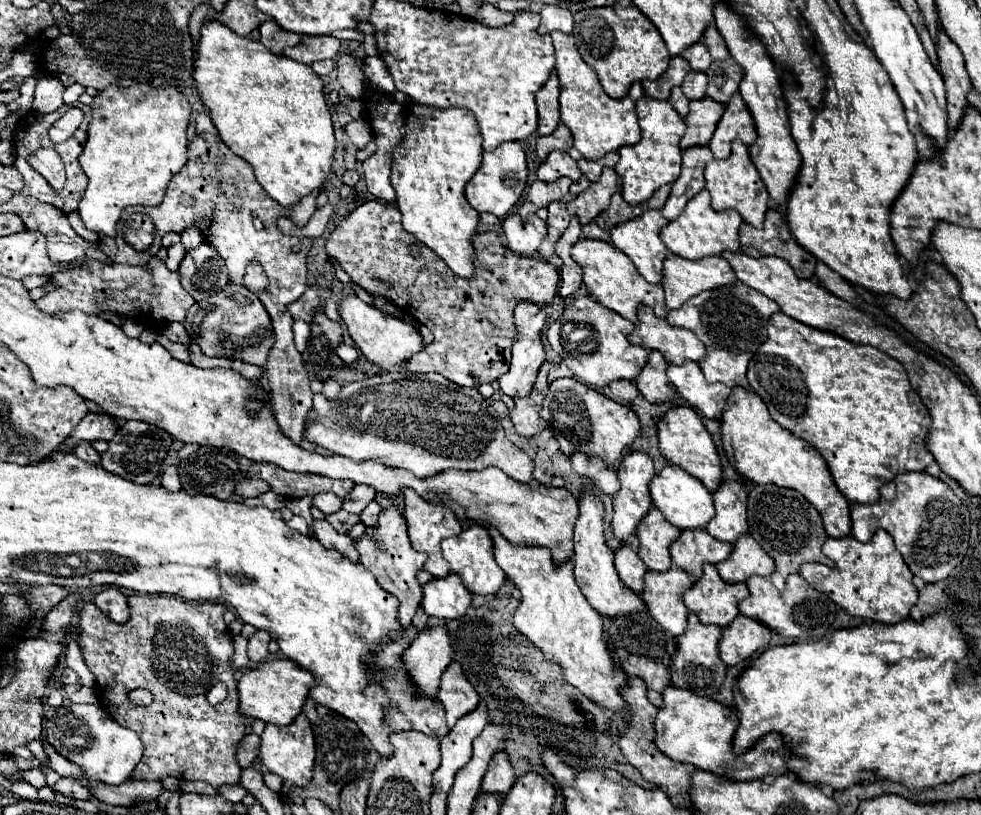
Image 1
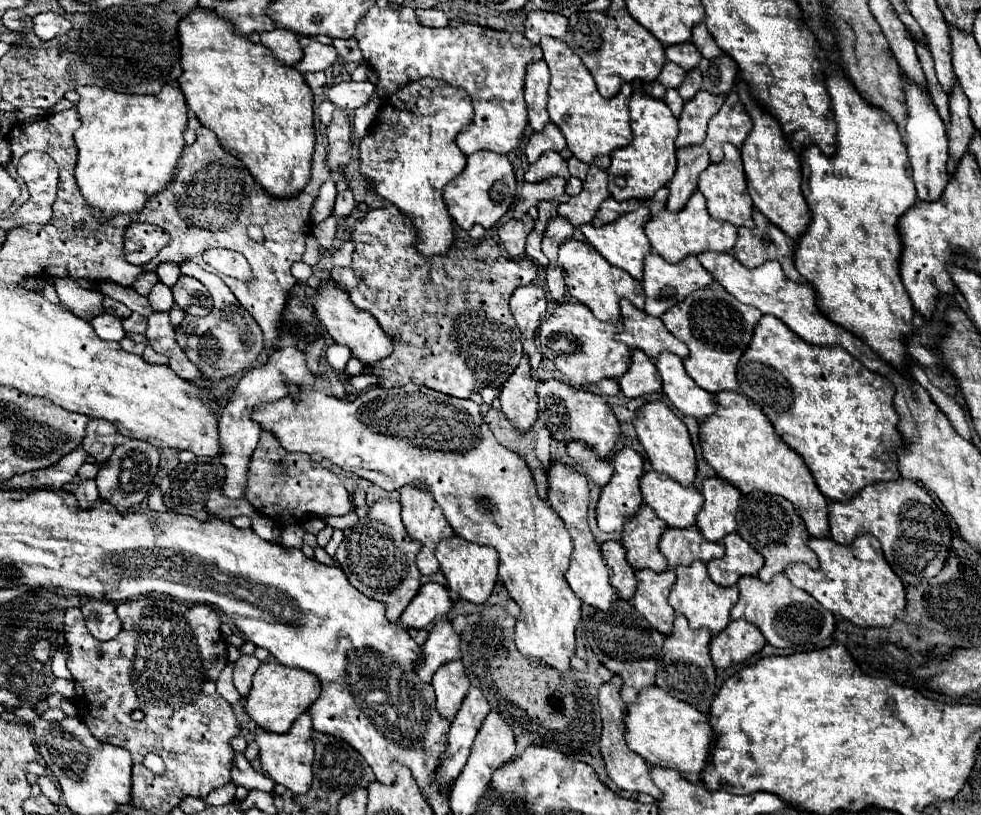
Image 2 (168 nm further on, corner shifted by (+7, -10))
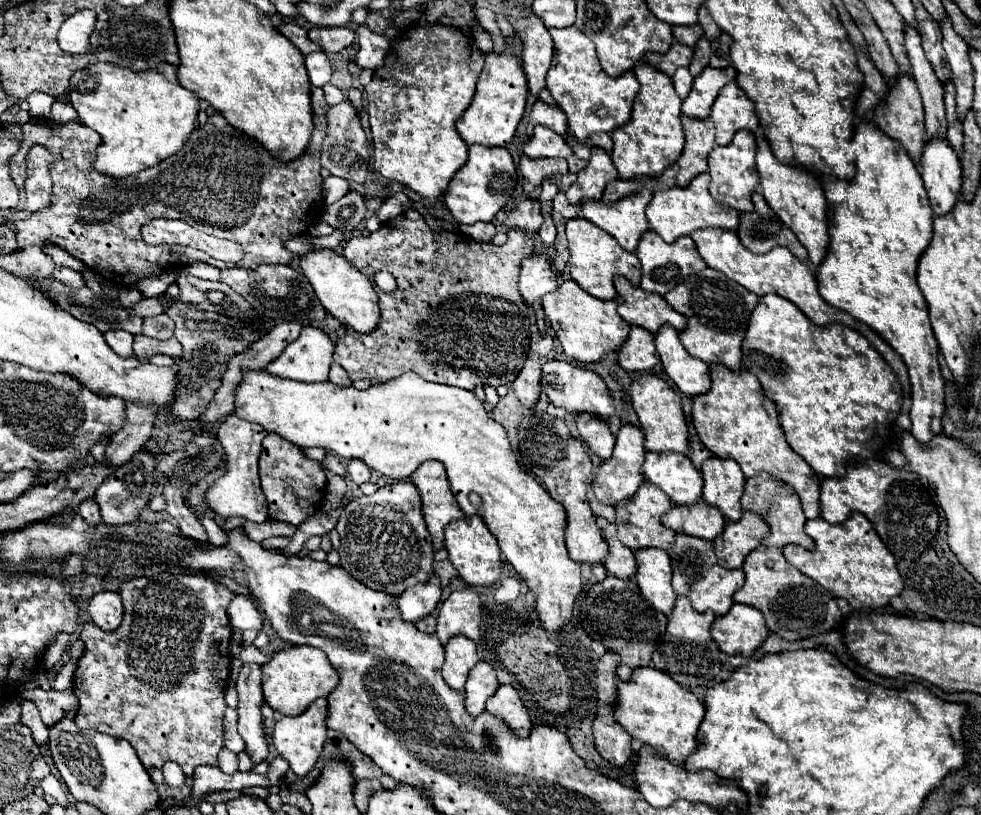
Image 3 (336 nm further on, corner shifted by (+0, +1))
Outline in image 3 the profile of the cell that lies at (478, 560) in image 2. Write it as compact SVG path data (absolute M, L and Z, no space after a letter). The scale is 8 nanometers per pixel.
M466 516L450 522L444 528L444 536L446 536L444 546L448 550L448 558L468 586L490 586L500 578L500 564L502 564L500 548L494 534L486 528L480 516Z

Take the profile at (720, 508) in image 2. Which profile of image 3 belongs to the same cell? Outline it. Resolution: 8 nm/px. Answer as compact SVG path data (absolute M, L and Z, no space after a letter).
M708 458L702 462L704 490L702 496L708 504L716 506L726 520L740 520L740 496L744 492L744 472L730 458Z

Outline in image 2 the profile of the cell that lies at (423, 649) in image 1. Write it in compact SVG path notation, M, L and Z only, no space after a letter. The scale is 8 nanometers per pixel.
M437 621L423 643L423 655L419 657L415 665L415 673L429 683L433 679L433 673L449 661L457 661L461 655L459 651L459 635L451 629L449 621Z

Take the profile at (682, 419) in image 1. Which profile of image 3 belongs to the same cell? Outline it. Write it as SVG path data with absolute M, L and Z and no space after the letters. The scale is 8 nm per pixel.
M644 374L636 378L630 390L632 390L632 406L638 414L640 428L646 438L644 448L650 452L672 450L672 452L688 454L688 426L686 426L686 418L682 412L682 402L680 402L678 392L668 382L664 382L662 378L654 374Z

